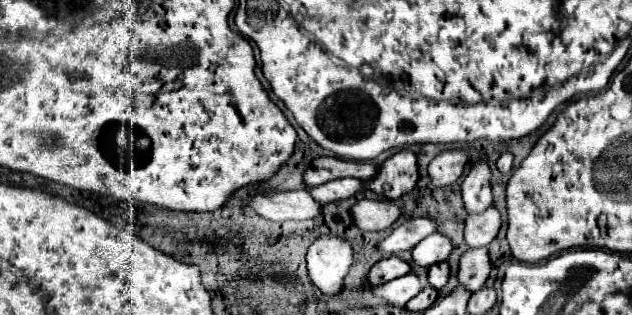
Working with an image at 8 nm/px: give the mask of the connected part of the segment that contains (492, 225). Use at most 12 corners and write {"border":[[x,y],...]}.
{"border":[[495,205],[465,219],[469,247],[487,247],[499,233]]}

